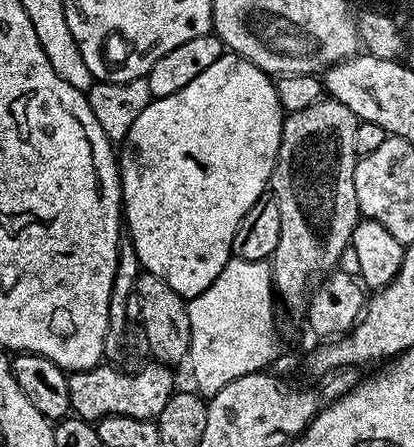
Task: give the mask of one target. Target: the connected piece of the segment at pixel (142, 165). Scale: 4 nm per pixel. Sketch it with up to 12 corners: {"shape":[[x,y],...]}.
{"shape":[[232,52],[120,147],[144,273],[186,300],[270,185],[274,79]]}

